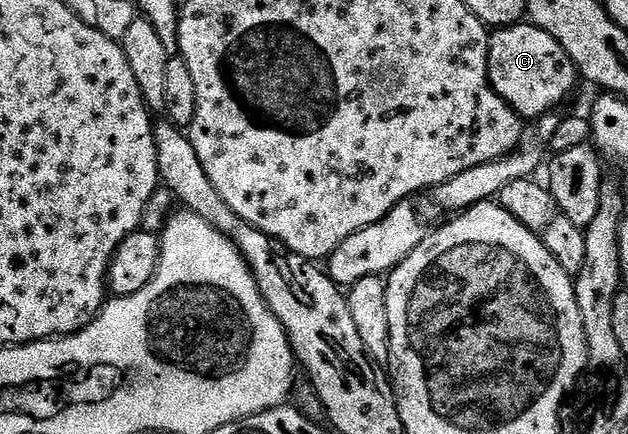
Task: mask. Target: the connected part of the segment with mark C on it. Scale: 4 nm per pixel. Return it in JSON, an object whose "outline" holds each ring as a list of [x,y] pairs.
{"outline":[[[520,22],[514,25],[512,28],[504,28],[502,30],[496,31],[494,35],[490,37],[489,47],[487,49],[487,73],[491,79],[491,89],[494,90],[502,98],[511,109],[516,112],[516,114],[521,117],[524,121],[532,122],[538,121],[540,118],[554,113],[556,111],[555,107],[570,94],[575,88],[575,83],[580,83],[581,77],[578,72],[575,71],[573,62],[569,58],[569,54],[565,54],[565,50],[562,46],[557,43],[545,30],[541,30],[537,25],[530,22]]]}

